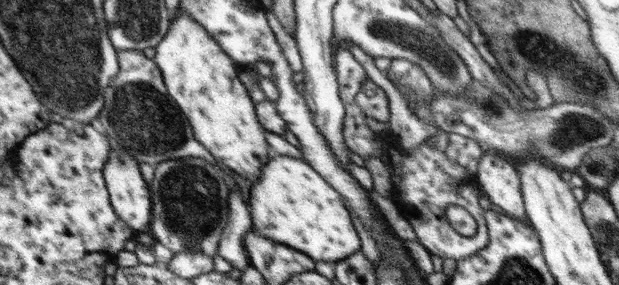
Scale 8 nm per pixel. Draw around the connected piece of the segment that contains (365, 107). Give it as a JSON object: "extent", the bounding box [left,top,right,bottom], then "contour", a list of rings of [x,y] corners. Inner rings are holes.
{"extent":[355,78,391,122],"contour":[[[369,78],[362,83],[358,94],[355,96],[355,103],[360,106],[366,116],[380,122],[388,122],[391,115],[389,98],[384,90]]]}

